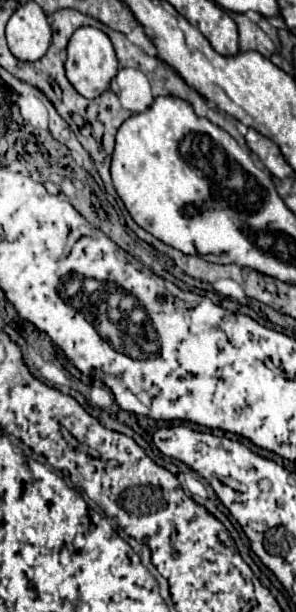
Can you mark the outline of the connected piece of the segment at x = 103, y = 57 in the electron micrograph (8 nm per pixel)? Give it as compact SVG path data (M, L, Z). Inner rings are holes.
M80 27L78 31L74 31L66 53L68 53L66 77L80 95L84 95L86 99L96 99L110 89L110 81L118 75L120 65L118 65L114 47L104 31L96 27Z

